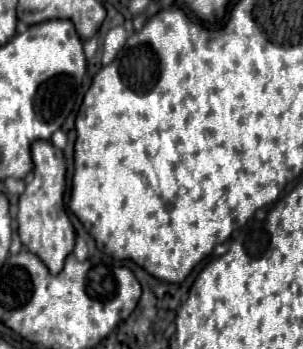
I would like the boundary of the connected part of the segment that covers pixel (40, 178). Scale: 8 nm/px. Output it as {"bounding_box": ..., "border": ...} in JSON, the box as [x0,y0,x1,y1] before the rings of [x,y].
{"bounding_box":[17,140,75,276],"border":[[[37,140],[31,146],[33,156],[33,174],[27,180],[25,192],[19,196],[19,212],[17,212],[17,232],[23,242],[23,246],[29,252],[35,252],[43,264],[47,264],[49,272],[57,276],[63,270],[63,260],[73,252],[75,248],[75,230],[73,224],[65,212],[63,194],[65,194],[65,156],[59,148],[55,148],[47,140]]]}

